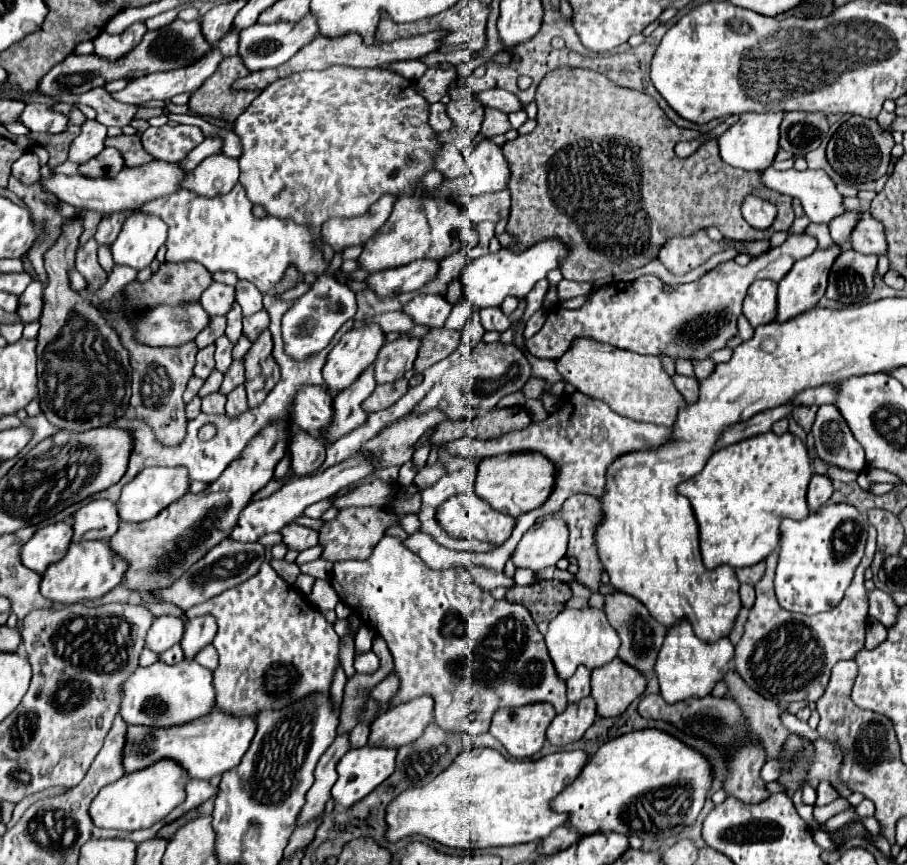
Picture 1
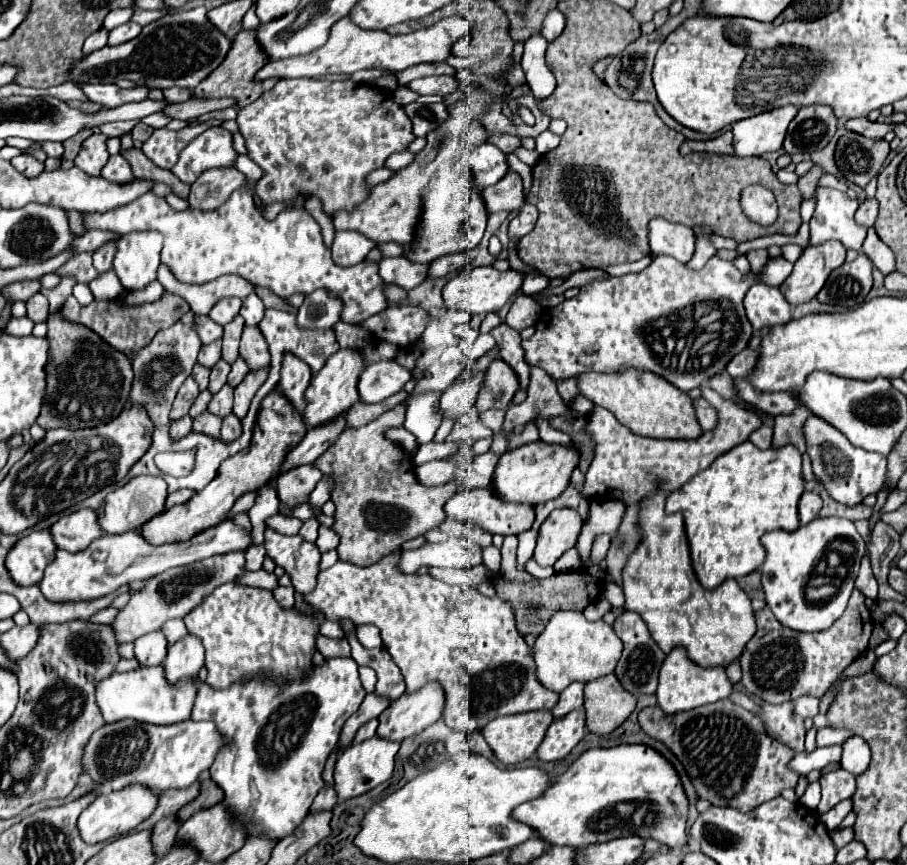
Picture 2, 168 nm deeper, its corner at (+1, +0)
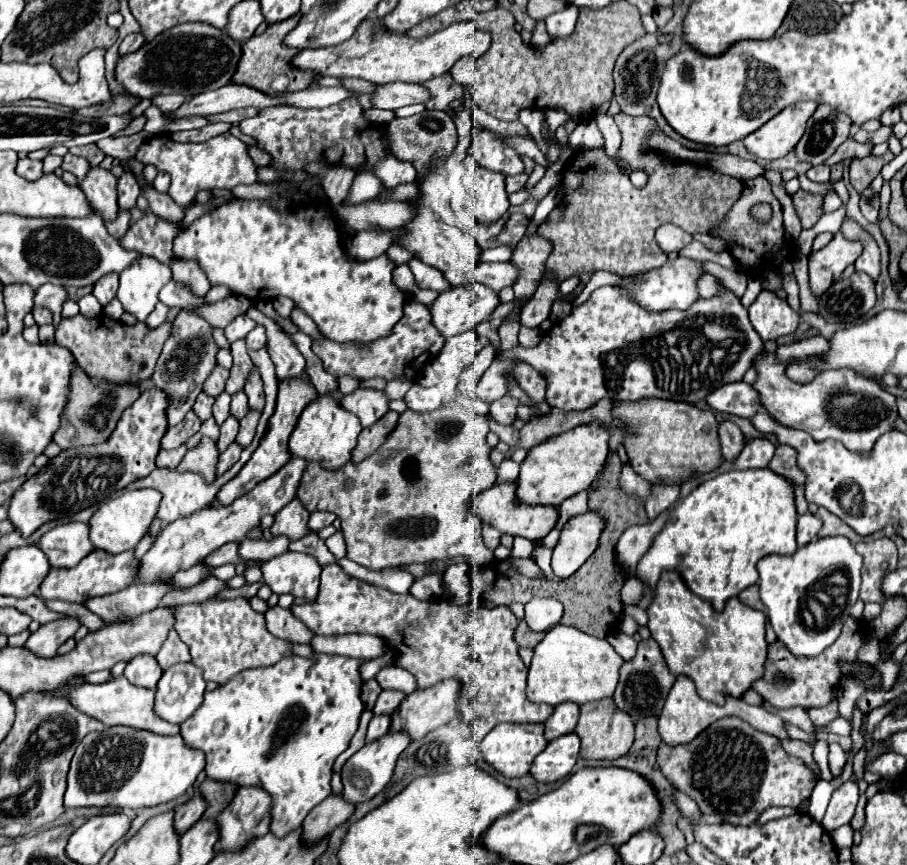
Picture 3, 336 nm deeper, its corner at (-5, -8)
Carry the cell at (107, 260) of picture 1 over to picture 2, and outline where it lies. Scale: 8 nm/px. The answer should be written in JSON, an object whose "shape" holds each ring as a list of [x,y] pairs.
{"shape":[[[164,293],[164,297],[156,303],[144,303],[140,307],[126,307],[118,301],[92,301],[90,305],[82,307],[74,297],[68,297],[64,301],[64,305],[60,307],[60,315],[66,321],[74,321],[74,323],[82,323],[88,329],[92,329],[94,333],[98,333],[102,337],[102,341],[106,341],[112,349],[120,349],[120,353],[134,357],[142,347],[146,347],[154,335],[160,329],[166,329],[170,325],[174,325],[184,313],[190,311],[190,305],[172,293]]]}

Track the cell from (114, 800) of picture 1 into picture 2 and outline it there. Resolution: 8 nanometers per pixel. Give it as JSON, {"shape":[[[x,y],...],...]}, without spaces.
{"shape":[[[130,785],[130,787],[124,787],[122,791],[98,795],[96,801],[86,811],[82,811],[82,815],[78,817],[80,837],[88,845],[94,845],[94,843],[106,841],[110,837],[124,835],[130,829],[134,829],[138,823],[142,823],[146,817],[150,817],[152,811],[156,809],[156,803],[158,803],[158,793],[154,793],[150,789],[142,789],[142,785]]]}

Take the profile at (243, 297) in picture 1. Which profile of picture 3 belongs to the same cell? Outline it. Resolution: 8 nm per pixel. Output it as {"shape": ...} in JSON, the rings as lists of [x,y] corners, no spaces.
{"shape":[[[256,325],[246,337],[246,345],[248,345],[248,349],[260,349],[260,347],[264,347],[264,343],[266,343],[266,329],[264,329],[264,325]]]}

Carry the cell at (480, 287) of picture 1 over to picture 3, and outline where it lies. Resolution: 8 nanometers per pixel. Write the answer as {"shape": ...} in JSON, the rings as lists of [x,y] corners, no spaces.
{"shape":[[[466,283],[450,287],[432,303],[432,323],[444,337],[452,337],[474,329],[486,321],[500,305],[500,295],[482,283]]]}

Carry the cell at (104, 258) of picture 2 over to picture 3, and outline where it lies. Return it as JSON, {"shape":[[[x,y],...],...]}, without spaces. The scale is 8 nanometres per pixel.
{"shape":[[[108,273],[94,285],[92,293],[102,305],[106,305],[108,301],[112,301],[116,297],[116,291],[118,291],[118,275],[116,273]]]}

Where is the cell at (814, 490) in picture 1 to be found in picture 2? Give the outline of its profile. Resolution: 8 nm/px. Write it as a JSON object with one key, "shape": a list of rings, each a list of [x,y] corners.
{"shape":[[[802,493],[800,501],[798,501],[798,519],[800,519],[800,525],[806,525],[814,517],[818,517],[820,509],[822,509],[822,499],[816,493]]]}

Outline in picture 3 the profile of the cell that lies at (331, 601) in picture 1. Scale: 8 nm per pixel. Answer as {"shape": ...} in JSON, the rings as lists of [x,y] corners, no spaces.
{"shape":[[[286,551],[262,563],[264,583],[268,583],[276,595],[290,593],[310,601],[318,597],[320,571],[322,567],[308,553]]]}

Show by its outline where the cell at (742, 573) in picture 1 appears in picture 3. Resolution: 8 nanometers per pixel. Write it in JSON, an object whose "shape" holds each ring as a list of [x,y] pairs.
{"shape":[[[756,585],[744,589],[744,591],[738,595],[738,599],[740,599],[742,603],[746,603],[746,605],[758,609],[758,611],[764,611],[764,605],[760,603],[760,593],[758,593],[758,587],[756,587]]]}

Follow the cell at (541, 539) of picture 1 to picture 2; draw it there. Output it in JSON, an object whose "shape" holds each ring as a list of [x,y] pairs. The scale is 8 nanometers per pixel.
{"shape":[[[556,509],[542,523],[538,533],[538,545],[534,559],[542,567],[554,565],[568,549],[576,545],[576,539],[582,531],[582,517],[574,509]]]}

